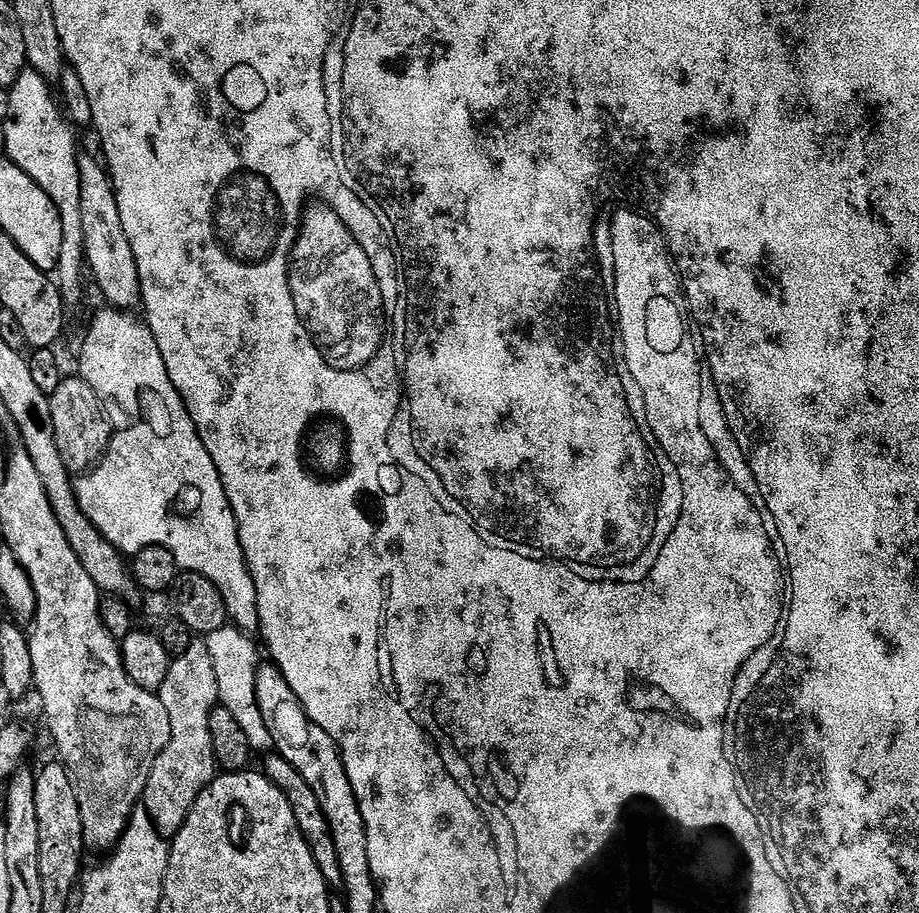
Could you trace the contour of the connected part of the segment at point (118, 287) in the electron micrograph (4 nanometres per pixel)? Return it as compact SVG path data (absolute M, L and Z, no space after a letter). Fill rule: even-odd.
M86 154L80 156L80 189L82 190L82 226L84 227L84 258L87 271L96 279L107 303L117 310L136 310L141 307L138 262L134 262L134 250L130 250L130 238L122 226L122 214L118 210L116 187L107 167L99 159Z

